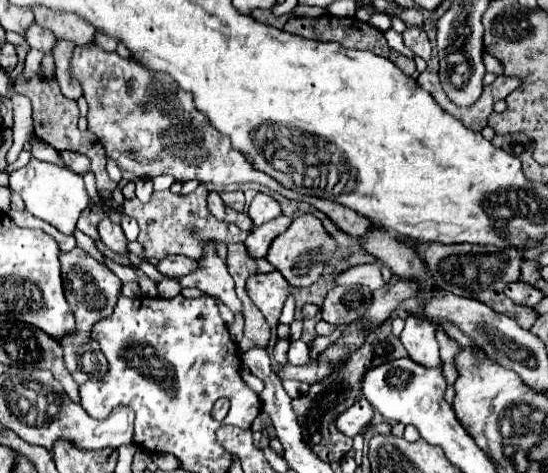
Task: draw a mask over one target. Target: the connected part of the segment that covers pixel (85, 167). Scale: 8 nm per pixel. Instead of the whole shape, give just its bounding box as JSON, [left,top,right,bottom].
[61,151,91,175]

